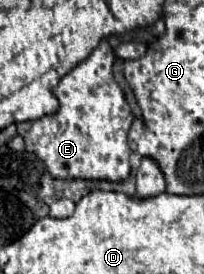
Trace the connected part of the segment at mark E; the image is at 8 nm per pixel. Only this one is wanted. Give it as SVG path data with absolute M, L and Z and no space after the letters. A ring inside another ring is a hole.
M103 39L97 49L73 67L55 87L55 95L61 103L57 113L39 121L17 123L17 133L23 135L27 151L35 153L53 177L109 181L123 181L129 177L131 149L127 145L127 131L133 123L133 115L121 87L113 79L113 61L115 53Z

